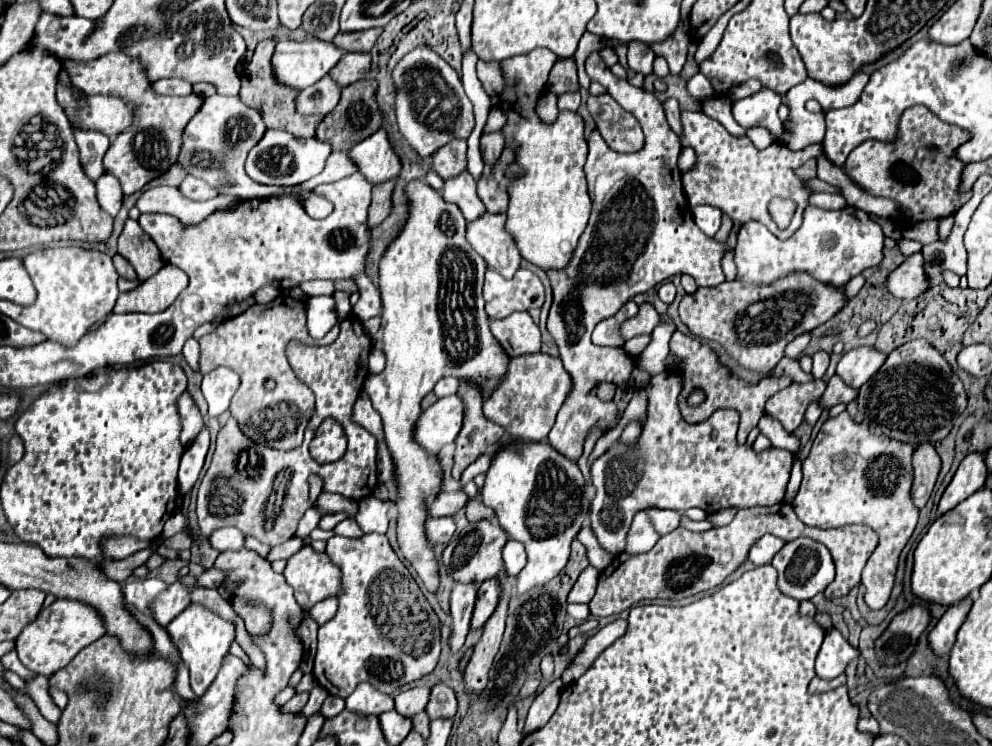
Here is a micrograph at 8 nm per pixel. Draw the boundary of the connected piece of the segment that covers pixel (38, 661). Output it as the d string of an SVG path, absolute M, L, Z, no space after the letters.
M58 599L48 609L42 609L38 617L22 629L16 639L16 651L26 669L50 677L58 669L66 667L78 655L80 649L94 643L104 633L104 621L92 607L68 599Z

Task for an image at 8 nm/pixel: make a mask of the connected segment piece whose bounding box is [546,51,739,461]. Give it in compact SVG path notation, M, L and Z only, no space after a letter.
M598 51L586 59L586 73L592 81L598 81L618 101L618 105L626 105L626 111L638 119L646 141L636 153L614 153L608 149L598 129L590 133L588 161L584 167L592 199L590 221L578 241L576 253L572 253L572 259L568 261L568 267L546 271L554 291L548 331L556 339L560 359L574 379L574 389L556 417L548 443L570 461L582 457L590 429L598 427L606 433L618 419L616 403L600 401L590 395L590 389L600 381L618 383L620 379L630 379L630 373L634 371L634 359L622 347L602 347L592 343L594 325L600 319L616 315L616 311L634 295L660 285L672 275L688 273L702 287L722 283L724 273L720 259L728 247L736 245L739 231L739 227L734 226L724 243L716 243L696 227L692 209L682 191L682 173L676 165L682 147L678 135L670 129L656 95L644 87L634 87L628 81L614 77L602 63Z

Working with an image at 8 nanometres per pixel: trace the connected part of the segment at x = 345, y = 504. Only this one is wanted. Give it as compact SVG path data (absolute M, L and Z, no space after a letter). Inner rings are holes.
M322 493L316 501L316 507L320 507L326 513L346 513L350 519L356 515L358 511L358 503L352 499L346 499L342 495L336 493Z

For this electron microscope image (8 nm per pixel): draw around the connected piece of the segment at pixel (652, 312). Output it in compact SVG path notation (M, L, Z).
M642 303L638 309L638 315L632 319L626 319L620 325L620 335L624 341L636 337L636 335L650 335L656 325L660 325L660 313L654 309L652 303Z

